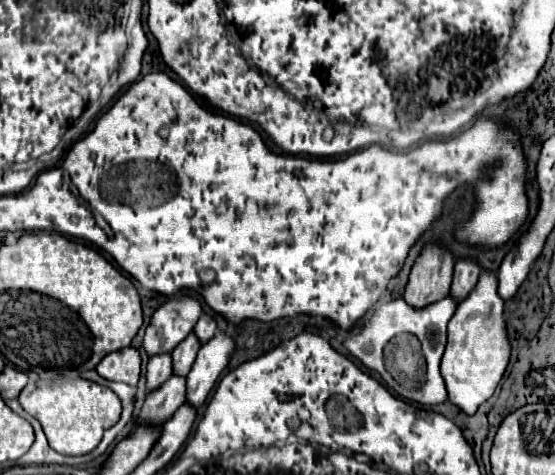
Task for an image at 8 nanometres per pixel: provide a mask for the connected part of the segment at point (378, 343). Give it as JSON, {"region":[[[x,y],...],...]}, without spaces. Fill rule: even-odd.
{"region":[[[395,298],[395,300],[389,300],[385,304],[381,304],[375,314],[371,316],[369,324],[363,328],[361,334],[357,336],[351,336],[347,340],[347,350],[359,358],[369,370],[375,370],[383,376],[383,380],[401,396],[401,398],[407,398],[407,400],[413,400],[413,402],[419,402],[423,406],[437,406],[437,404],[443,404],[447,400],[447,390],[445,390],[445,382],[441,378],[441,372],[439,372],[439,362],[441,362],[441,356],[445,352],[445,344],[447,344],[447,324],[451,320],[451,316],[455,314],[455,300],[453,298],[443,298],[439,302],[435,302],[435,306],[427,306],[423,310],[411,310],[407,306],[407,302],[403,298]],[[397,334],[413,334],[419,338],[421,346],[423,346],[423,356],[427,360],[427,378],[431,378],[431,390],[407,390],[403,386],[399,386],[391,374],[385,370],[383,366],[383,348],[385,344],[397,336]]]}

